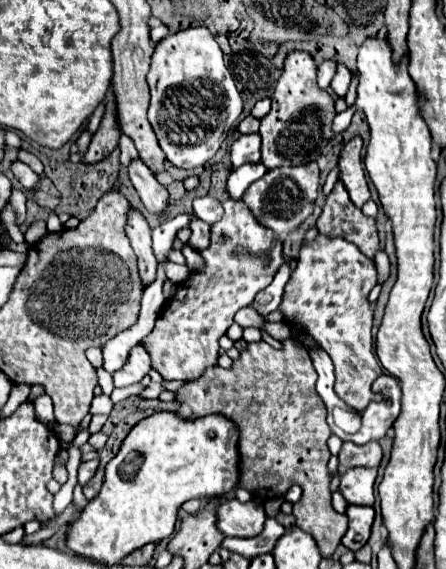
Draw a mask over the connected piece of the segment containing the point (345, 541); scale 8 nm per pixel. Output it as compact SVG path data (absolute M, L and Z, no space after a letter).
M348 505L346 515L350 519L350 527L342 537L342 545L350 551L358 551L370 539L370 527L374 521L374 509L362 505Z

